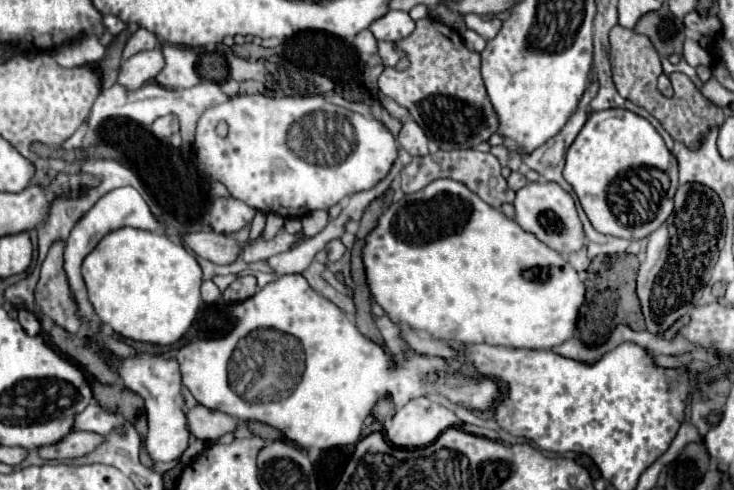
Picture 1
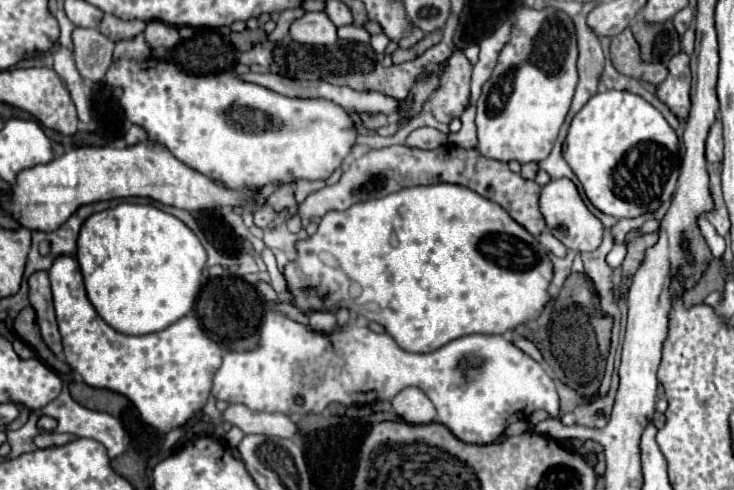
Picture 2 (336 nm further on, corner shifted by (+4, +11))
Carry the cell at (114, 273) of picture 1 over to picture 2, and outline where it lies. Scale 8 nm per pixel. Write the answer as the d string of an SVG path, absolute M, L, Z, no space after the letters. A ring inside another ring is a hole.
M123 202L85 220L77 240L77 262L85 280L89 300L95 306L97 314L115 330L139 336L159 332L193 310L207 254L199 238L175 216L151 204Z

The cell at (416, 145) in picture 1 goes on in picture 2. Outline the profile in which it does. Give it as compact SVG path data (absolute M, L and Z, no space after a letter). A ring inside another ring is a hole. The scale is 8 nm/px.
M417 128L409 134L407 146L415 146L415 148L425 148L425 150L431 150L431 148L439 148L441 144L447 144L447 134L435 130L435 128Z

